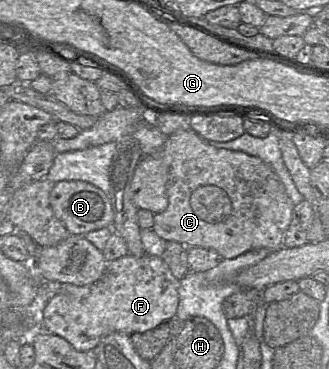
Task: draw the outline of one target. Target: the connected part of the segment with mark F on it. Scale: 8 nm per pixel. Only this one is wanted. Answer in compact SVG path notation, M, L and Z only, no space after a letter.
M127 254L108 262L96 282L76 286L62 284L49 299L41 318L41 328L68 341L77 351L86 352L108 335L147 332L176 316L180 280L175 278L161 257Z

